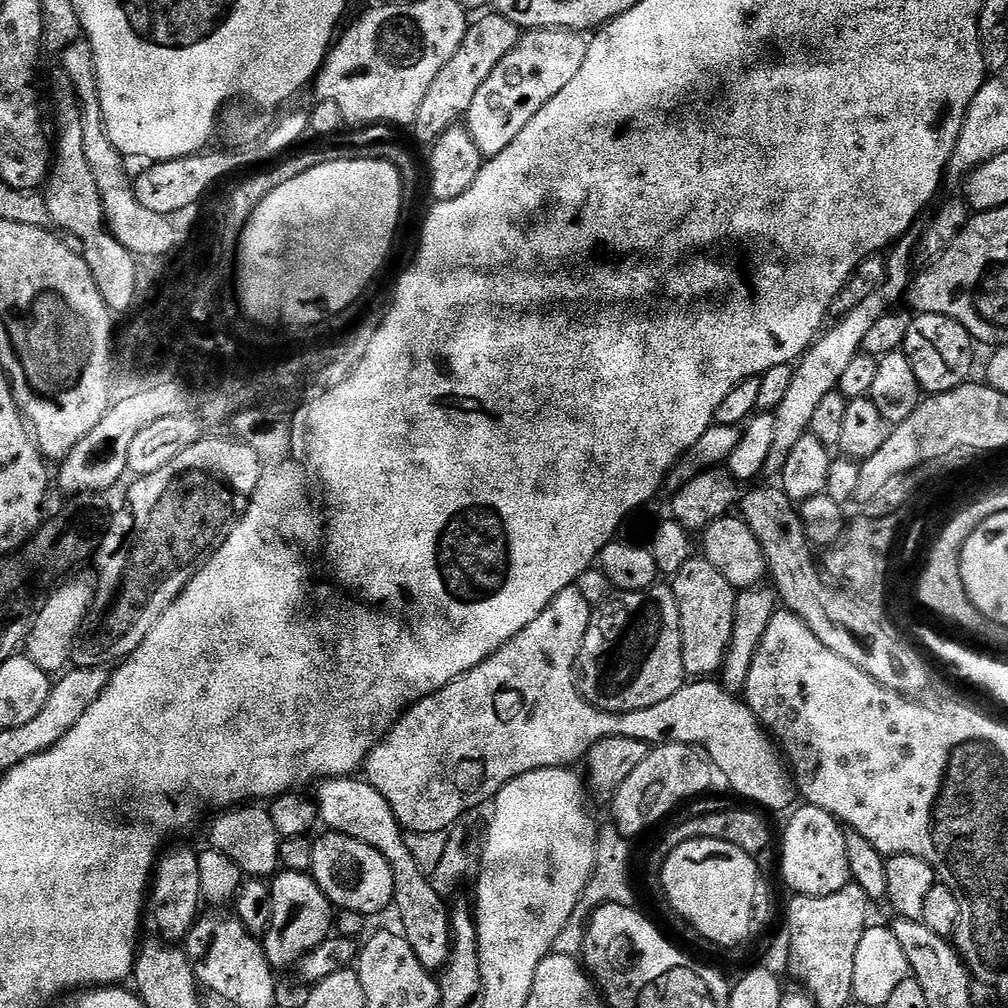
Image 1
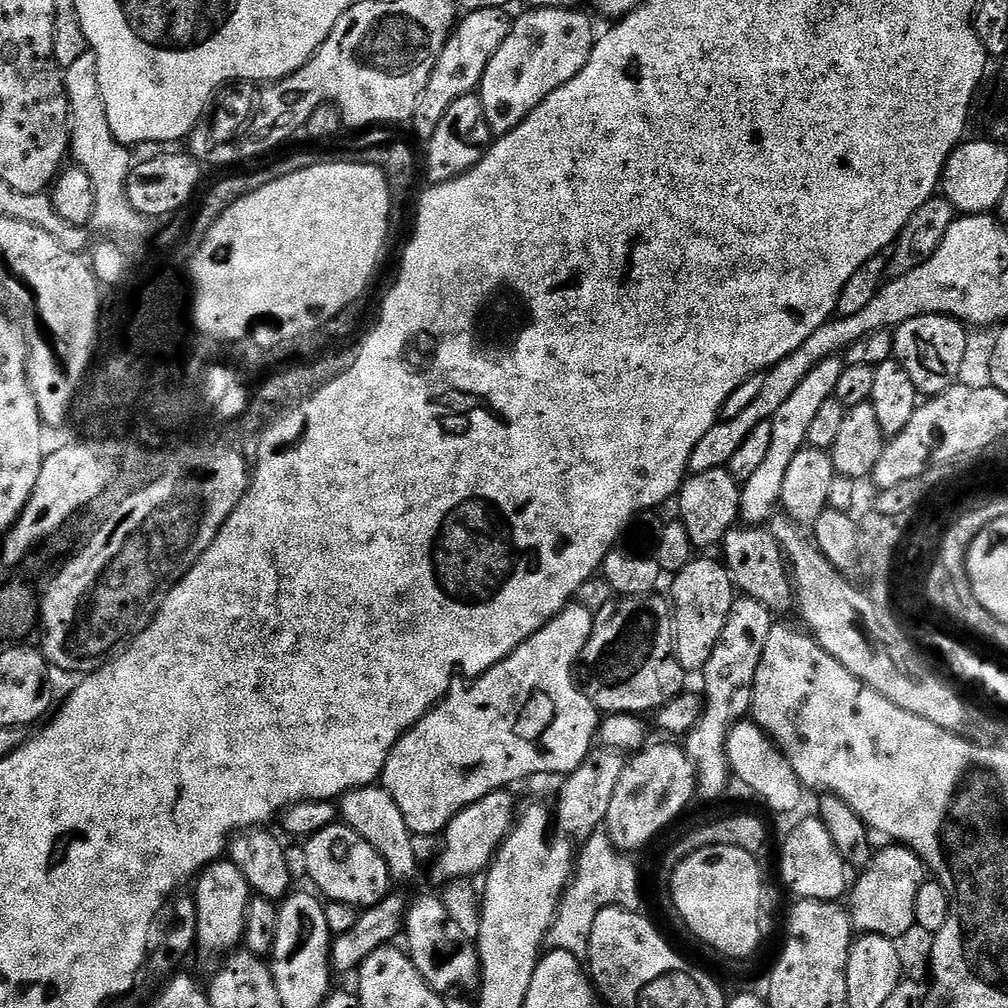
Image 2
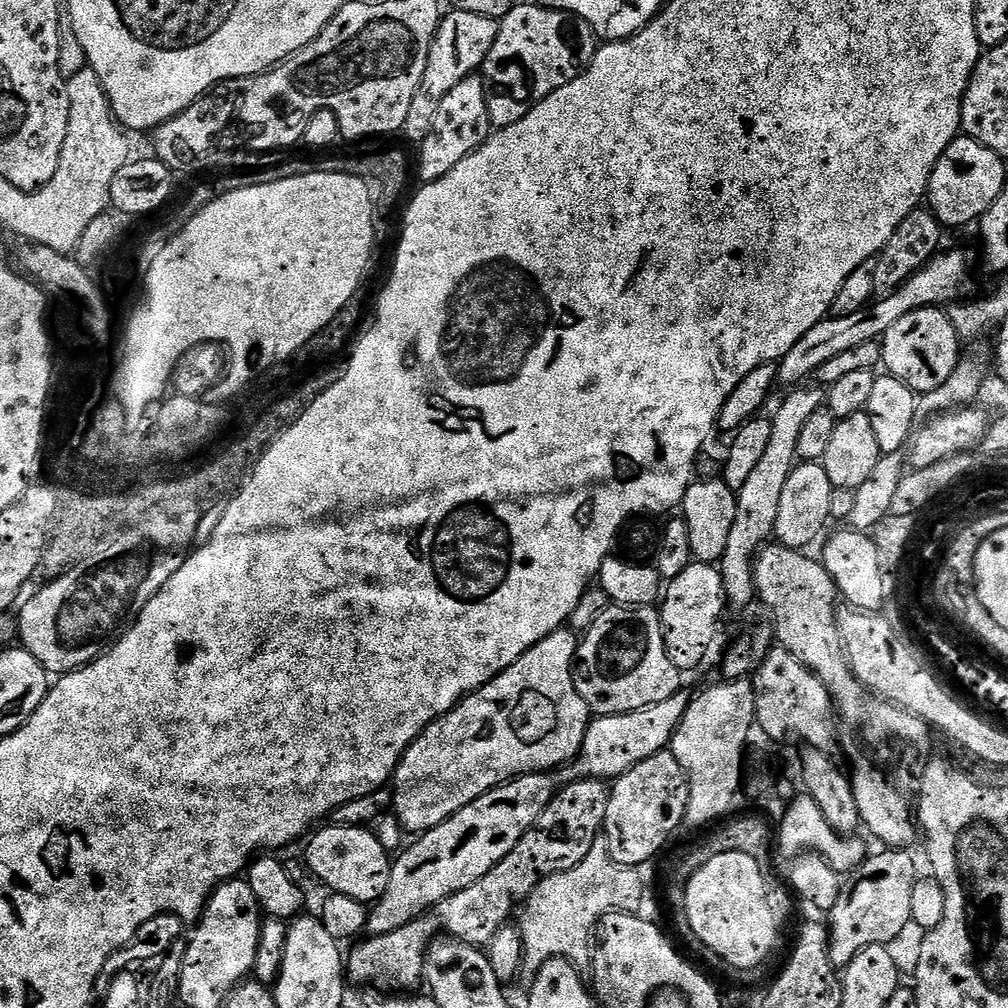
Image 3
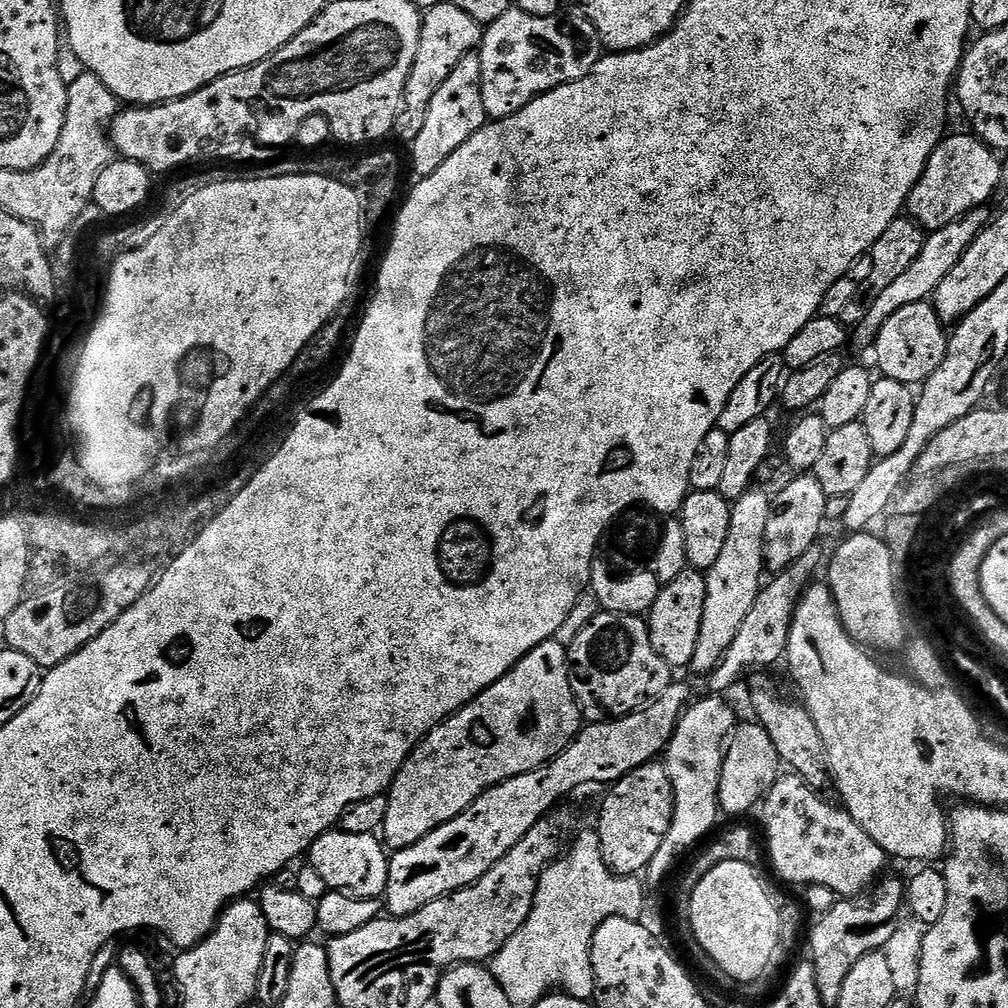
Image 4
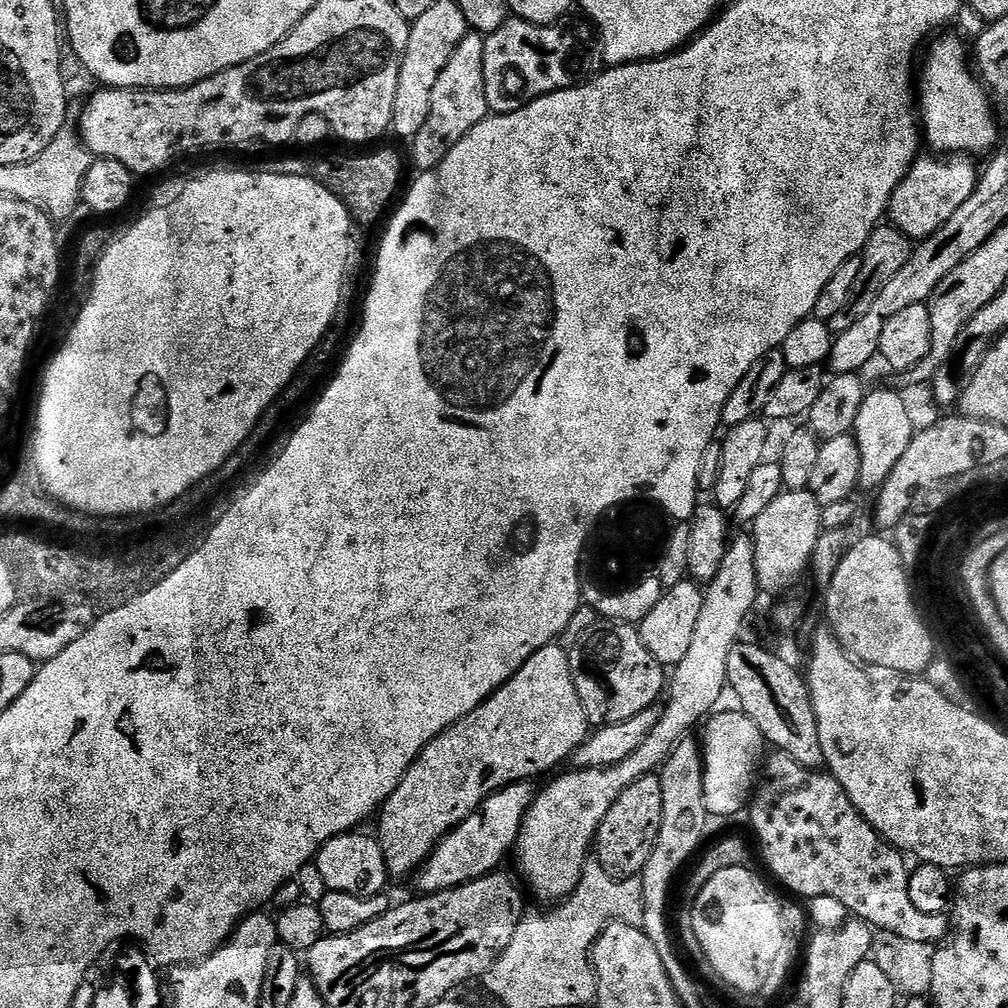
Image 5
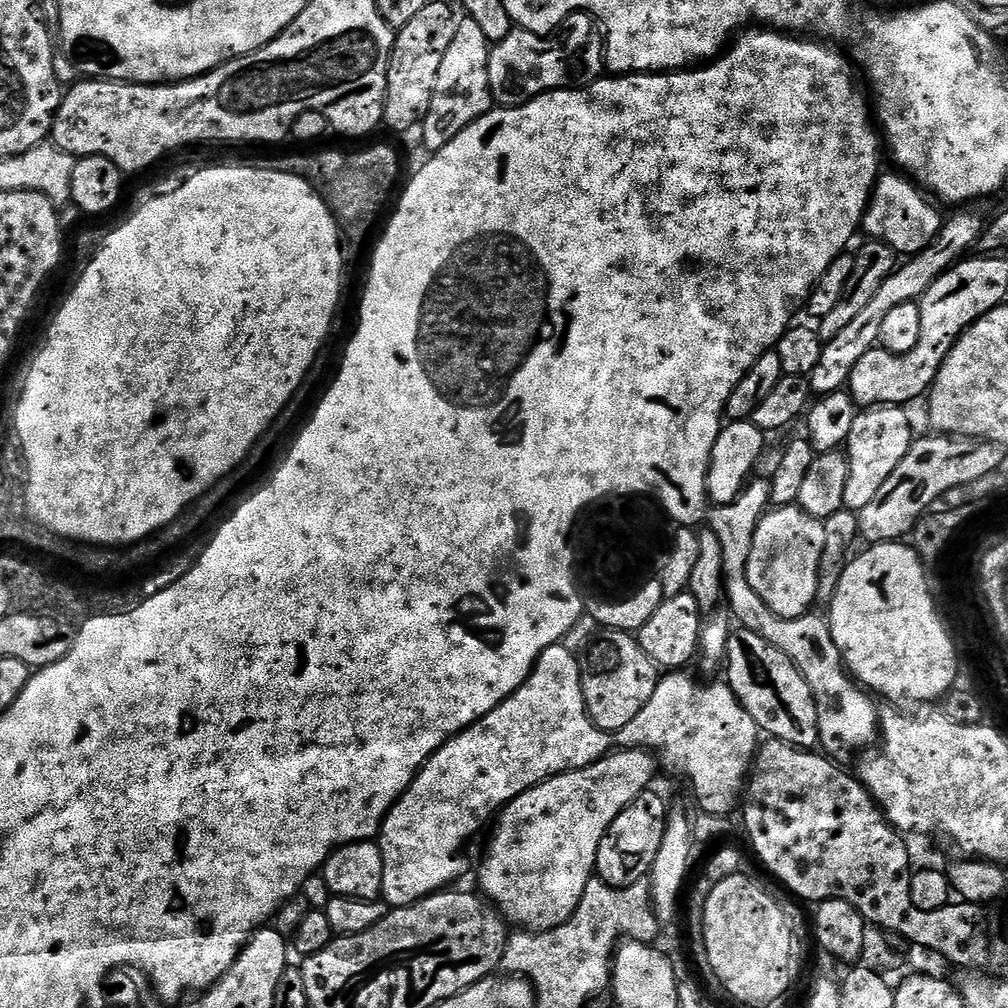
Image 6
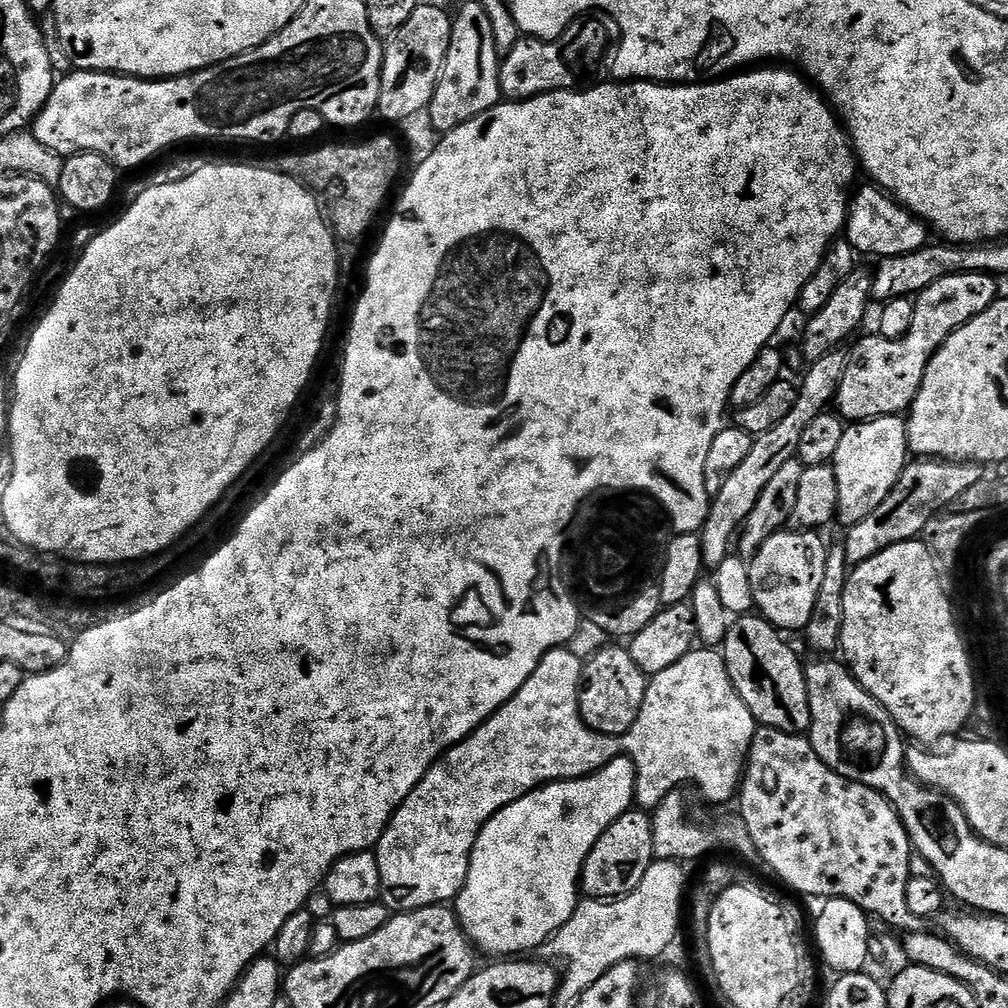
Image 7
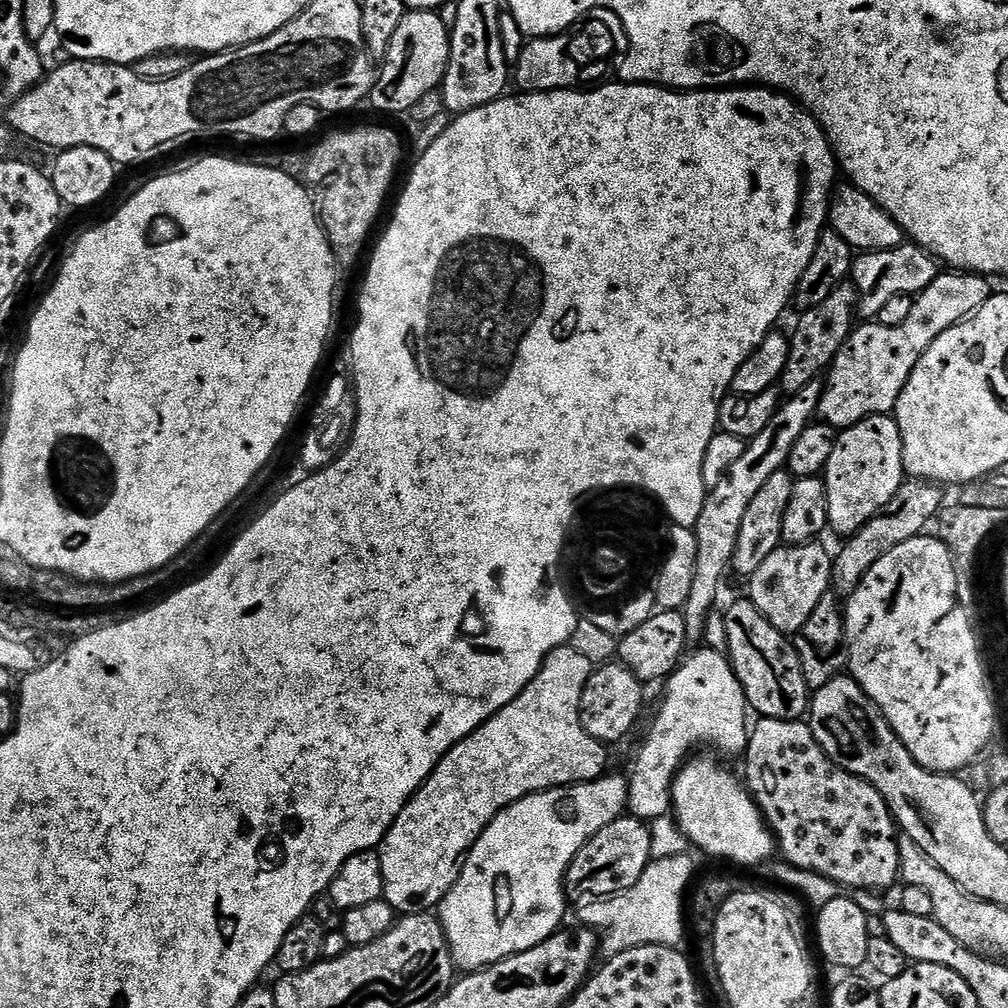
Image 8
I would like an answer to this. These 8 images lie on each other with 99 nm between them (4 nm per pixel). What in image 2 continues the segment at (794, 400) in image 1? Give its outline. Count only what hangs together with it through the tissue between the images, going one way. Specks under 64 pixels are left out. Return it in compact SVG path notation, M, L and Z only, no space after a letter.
M839 355L818 362L818 366L814 366L814 370L810 370L810 374L802 378L798 390L794 390L794 394L790 394L790 398L786 398L786 402L782 402L782 406L778 406L778 410L772 415L770 450L759 464L758 471L749 480L743 481L740 489L740 520L745 525L764 526L771 521L780 502L786 466L790 466L794 454L801 452L807 445L811 422L822 402L835 397L838 378L842 378L845 366L845 361Z

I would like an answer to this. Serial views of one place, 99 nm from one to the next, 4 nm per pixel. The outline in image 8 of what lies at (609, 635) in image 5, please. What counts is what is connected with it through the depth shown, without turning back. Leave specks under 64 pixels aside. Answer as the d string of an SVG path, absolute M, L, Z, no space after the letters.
M623 664L599 665L586 682L580 699L580 721L586 734L605 746L613 746L626 739L640 720L640 711L644 708L644 688L642 681Z

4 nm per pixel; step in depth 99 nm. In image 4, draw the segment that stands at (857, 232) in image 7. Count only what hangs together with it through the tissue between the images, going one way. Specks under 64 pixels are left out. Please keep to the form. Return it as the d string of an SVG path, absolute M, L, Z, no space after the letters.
M945 135L934 154L930 154L930 162L926 162L926 170L922 170L922 178L918 178L918 186L914 186L910 194L907 215L917 220L925 233L942 230L942 226L950 226L950 222L962 219L966 213L985 207L989 203L987 200L995 194L996 187L1001 187L1001 157L983 140L967 135Z

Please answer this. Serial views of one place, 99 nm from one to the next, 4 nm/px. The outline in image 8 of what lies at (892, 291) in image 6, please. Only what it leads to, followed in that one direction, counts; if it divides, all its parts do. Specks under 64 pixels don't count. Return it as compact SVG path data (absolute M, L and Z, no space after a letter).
M820 380L810 382L810 386L798 390L798 394L787 397L779 410L770 418L766 430L758 434L758 438L747 441L742 458L730 466L730 470L718 482L718 486L707 489L702 514L698 514L698 522L694 531L698 538L698 562L694 562L694 583L690 585L690 598L686 598L683 606L686 622L686 638L689 645L696 646L703 641L704 624L710 613L717 607L716 595L720 592L720 583L724 575L729 575L734 558L734 545L738 542L738 529L742 526L742 518L750 502L766 486L770 474L781 471L790 458L790 449L802 435L808 425L817 419L820 399L824 393L824 384Z

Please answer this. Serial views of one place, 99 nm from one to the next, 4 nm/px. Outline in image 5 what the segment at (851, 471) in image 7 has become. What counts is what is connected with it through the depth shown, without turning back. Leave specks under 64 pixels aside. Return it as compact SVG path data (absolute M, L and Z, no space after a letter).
M880 388L877 392L869 391L862 402L862 410L858 410L854 435L858 442L858 454L862 454L860 488L879 490L886 478L890 478L894 466L898 466L898 458L906 454L906 446L910 446L914 435L912 412L908 409L907 402L888 388Z

